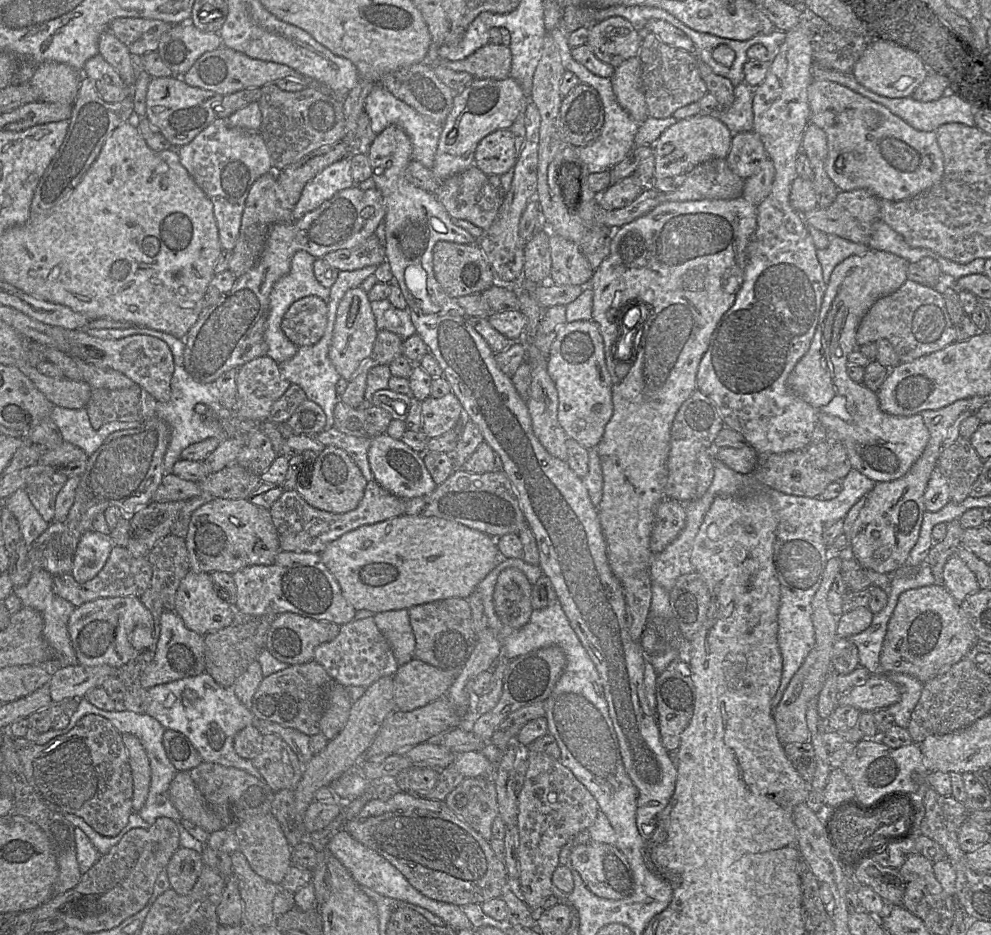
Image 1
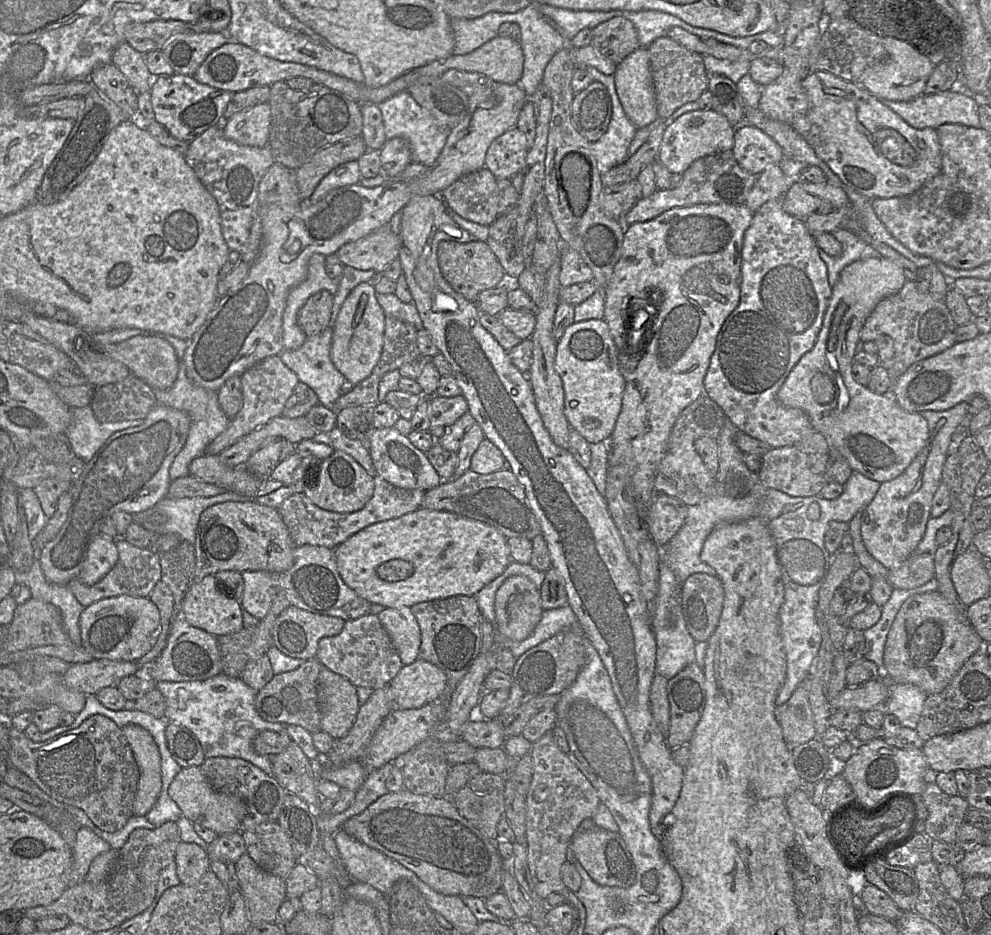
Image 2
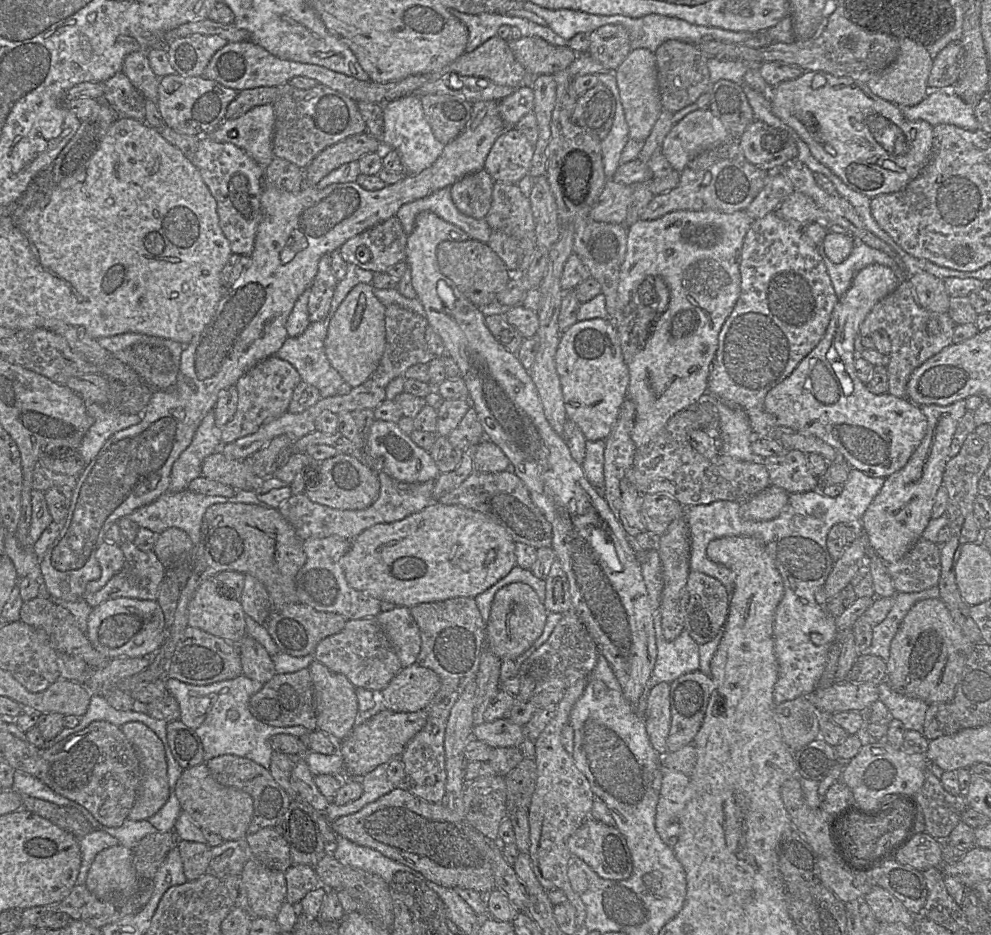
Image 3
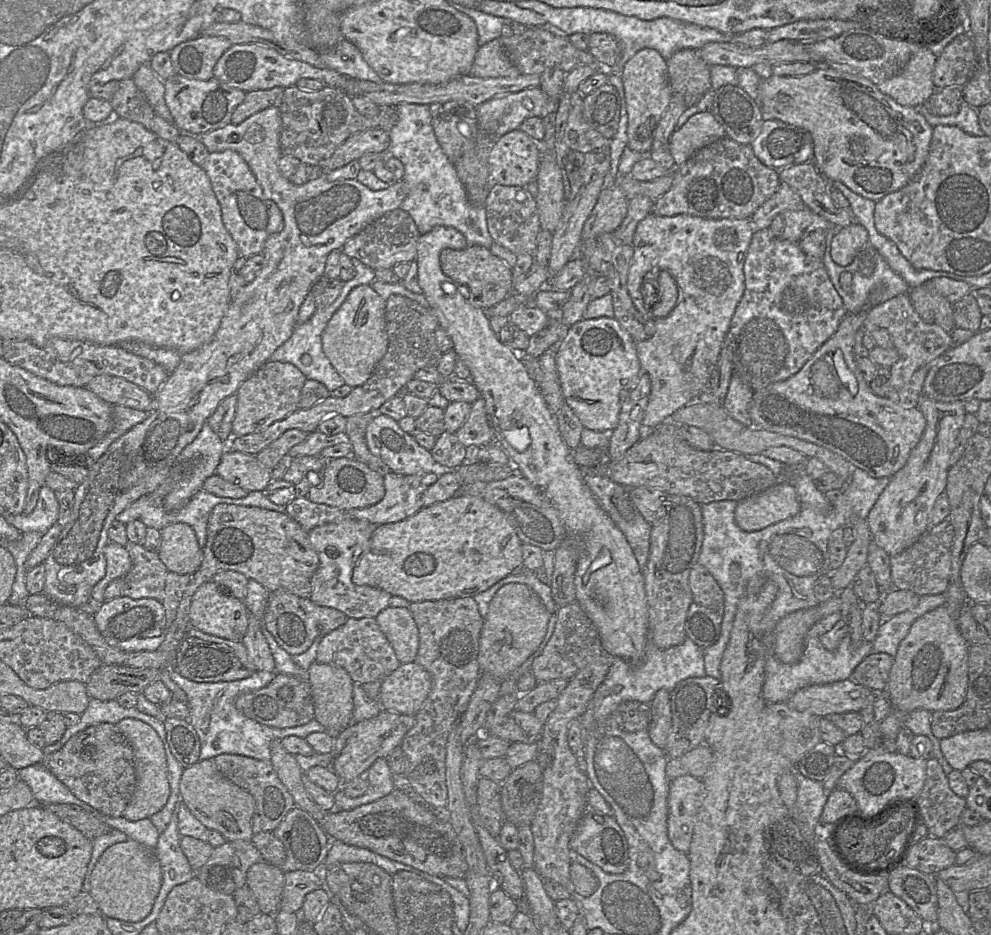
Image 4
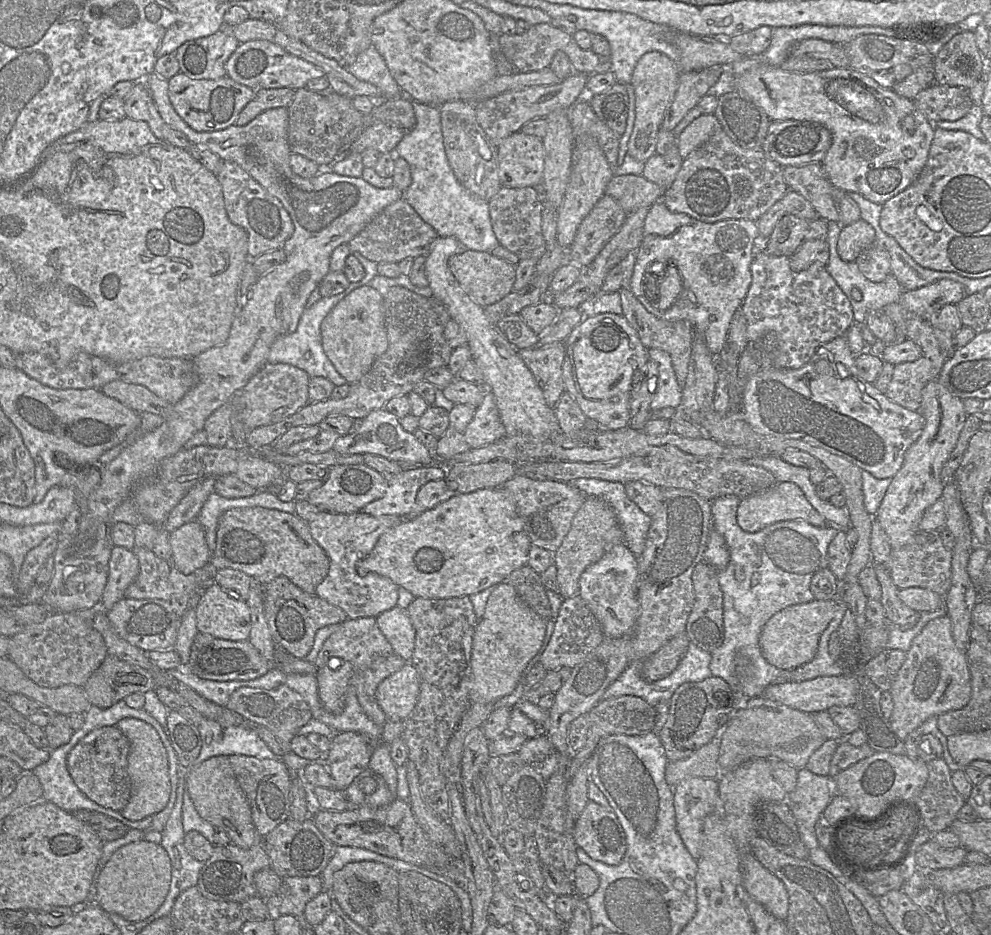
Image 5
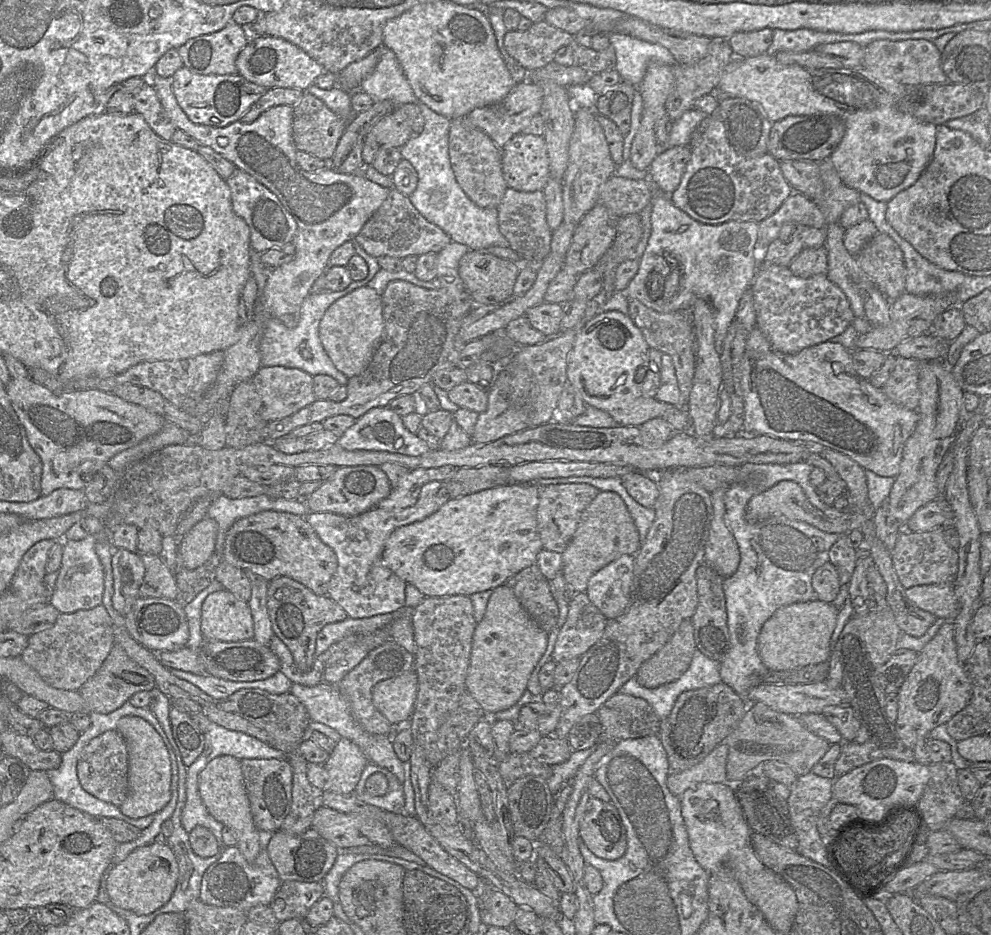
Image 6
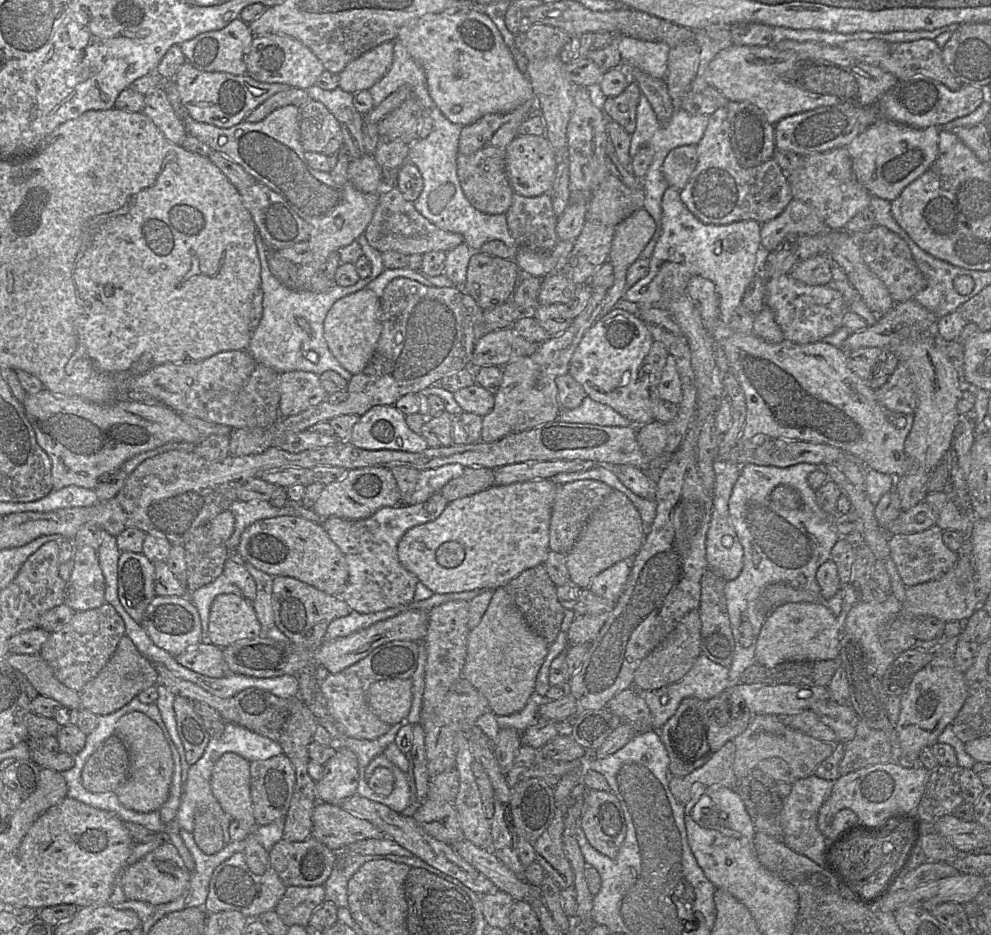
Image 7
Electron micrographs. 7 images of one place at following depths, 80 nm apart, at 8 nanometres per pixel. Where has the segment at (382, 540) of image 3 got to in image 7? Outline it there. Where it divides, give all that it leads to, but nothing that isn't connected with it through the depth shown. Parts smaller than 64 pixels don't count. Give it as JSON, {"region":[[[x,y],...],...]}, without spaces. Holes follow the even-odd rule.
{"region":[[[549,479],[516,482],[509,485],[493,485],[482,492],[449,502],[437,519],[415,526],[404,534],[398,544],[399,561],[409,572],[419,579],[420,583],[424,584],[434,594],[504,587],[509,581],[517,577],[524,570],[543,564],[547,559],[550,551],[549,540],[552,506],[557,486],[557,484],[551,482]]]}

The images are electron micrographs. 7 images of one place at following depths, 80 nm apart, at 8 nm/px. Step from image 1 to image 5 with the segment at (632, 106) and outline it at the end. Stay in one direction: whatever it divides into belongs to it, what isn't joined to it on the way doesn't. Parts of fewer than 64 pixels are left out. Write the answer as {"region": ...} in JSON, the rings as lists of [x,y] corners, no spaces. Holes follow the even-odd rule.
{"region":[[[658,51],[645,53],[638,60],[631,85],[635,91],[635,122],[627,144],[627,153],[645,162],[656,153],[657,135],[666,110],[671,105],[678,88],[680,69],[676,63]]]}

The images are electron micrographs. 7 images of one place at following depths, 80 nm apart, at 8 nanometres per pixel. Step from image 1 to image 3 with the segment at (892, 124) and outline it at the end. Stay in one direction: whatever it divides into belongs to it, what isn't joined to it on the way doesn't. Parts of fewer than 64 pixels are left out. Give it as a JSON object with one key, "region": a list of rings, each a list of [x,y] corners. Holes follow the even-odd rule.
{"region":[[[804,71],[798,78],[786,80],[770,88],[768,98],[773,113],[808,145],[812,155],[820,163],[827,166],[850,189],[864,194],[871,199],[880,194],[893,193],[903,189],[911,180],[918,176],[931,155],[933,126],[924,120],[910,121],[906,119],[898,105],[888,102],[872,93],[864,82],[847,77],[836,77],[823,71]]]}

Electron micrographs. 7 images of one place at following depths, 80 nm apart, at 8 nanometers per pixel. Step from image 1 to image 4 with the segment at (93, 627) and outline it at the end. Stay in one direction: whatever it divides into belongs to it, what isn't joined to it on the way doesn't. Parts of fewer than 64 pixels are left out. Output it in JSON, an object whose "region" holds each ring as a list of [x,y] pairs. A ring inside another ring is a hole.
{"region":[[[119,597],[105,601],[94,613],[94,621],[106,642],[126,653],[157,651],[165,640],[168,630],[163,604],[151,598],[135,600]]]}

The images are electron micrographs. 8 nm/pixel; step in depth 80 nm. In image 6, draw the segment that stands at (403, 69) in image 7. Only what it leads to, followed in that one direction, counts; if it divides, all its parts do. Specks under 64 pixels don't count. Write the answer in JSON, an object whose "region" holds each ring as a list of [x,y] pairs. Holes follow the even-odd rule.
{"region":[[[382,45],[376,51],[379,55],[378,64],[373,73],[362,81],[360,90],[367,93],[374,102],[390,100],[396,107],[408,103],[421,103],[394,52]]]}

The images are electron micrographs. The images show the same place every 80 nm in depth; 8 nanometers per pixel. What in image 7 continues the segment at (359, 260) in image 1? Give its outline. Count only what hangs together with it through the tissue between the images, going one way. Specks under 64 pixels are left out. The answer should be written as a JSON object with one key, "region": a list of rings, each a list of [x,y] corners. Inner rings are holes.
{"region":[[[397,187],[384,188],[379,193],[378,204],[373,217],[364,231],[370,246],[380,253],[397,251],[407,256],[432,251],[448,252],[464,243],[463,235],[444,231],[430,223],[406,200]]]}

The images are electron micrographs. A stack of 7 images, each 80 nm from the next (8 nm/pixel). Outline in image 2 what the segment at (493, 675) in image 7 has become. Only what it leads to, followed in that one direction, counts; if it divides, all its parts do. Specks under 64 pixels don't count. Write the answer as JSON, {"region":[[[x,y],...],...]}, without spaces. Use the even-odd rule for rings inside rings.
{"region":[[[524,575],[508,577],[495,597],[495,627],[500,639],[522,641],[542,618],[540,589]]]}

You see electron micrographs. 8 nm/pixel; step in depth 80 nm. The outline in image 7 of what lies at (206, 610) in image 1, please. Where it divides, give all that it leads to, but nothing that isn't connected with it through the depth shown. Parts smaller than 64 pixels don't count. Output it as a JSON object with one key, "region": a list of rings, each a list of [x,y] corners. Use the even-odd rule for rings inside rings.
{"region":[[[218,595],[210,609],[206,640],[220,648],[263,635],[252,603],[241,595]]]}

